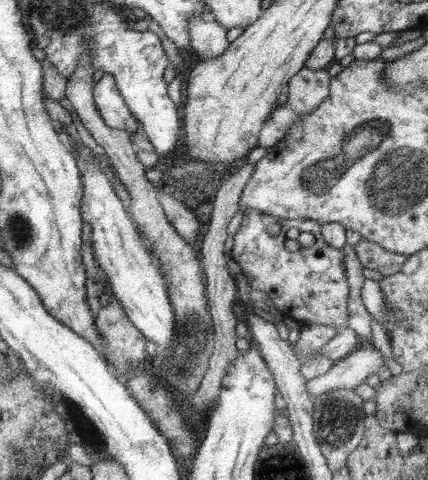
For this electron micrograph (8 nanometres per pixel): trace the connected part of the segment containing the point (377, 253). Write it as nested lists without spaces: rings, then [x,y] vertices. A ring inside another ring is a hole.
[[[361,239],[352,246],[364,267],[378,271],[384,277],[397,274],[409,257],[407,254],[387,251],[387,248],[367,239]]]

